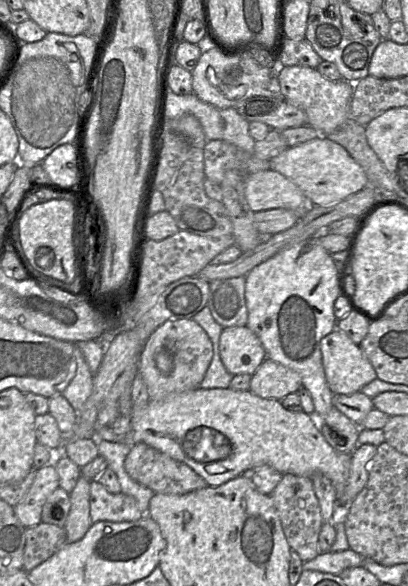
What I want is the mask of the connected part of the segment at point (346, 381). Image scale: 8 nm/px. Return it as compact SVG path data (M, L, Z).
M334 329L320 341L322 364L333 394L352 394L377 378L376 372L343 331Z

